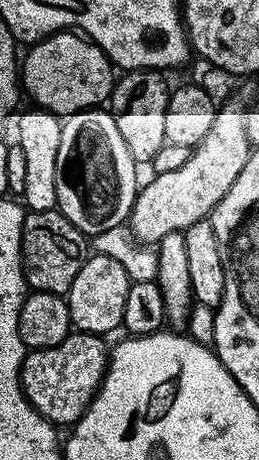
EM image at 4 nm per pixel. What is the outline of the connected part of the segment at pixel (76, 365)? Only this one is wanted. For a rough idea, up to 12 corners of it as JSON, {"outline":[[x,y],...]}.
{"outline":[[75,331],[22,361],[25,396],[73,426],[109,364],[97,333]]}

